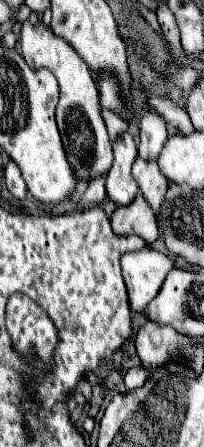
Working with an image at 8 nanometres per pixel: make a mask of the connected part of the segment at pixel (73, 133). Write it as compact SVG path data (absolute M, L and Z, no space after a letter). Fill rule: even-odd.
M28 21L22 23L20 51L30 67L34 67L34 69L46 67L58 79L60 101L56 107L56 123L58 123L58 131L62 137L66 157L70 159L70 167L76 171L78 179L92 181L96 177L106 175L106 171L110 169L110 163L112 163L112 143L108 139L106 125L100 115L98 87L96 87L86 63L82 63L82 59L78 59L78 53L64 39L58 39L42 23L38 27L32 27Z

